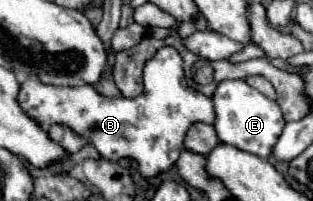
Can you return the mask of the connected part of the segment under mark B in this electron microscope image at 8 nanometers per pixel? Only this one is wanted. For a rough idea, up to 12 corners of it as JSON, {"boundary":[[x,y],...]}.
{"boundary":[[175,48],[145,64],[137,98],[27,80],[21,108],[151,178],[191,124],[215,122]]}

